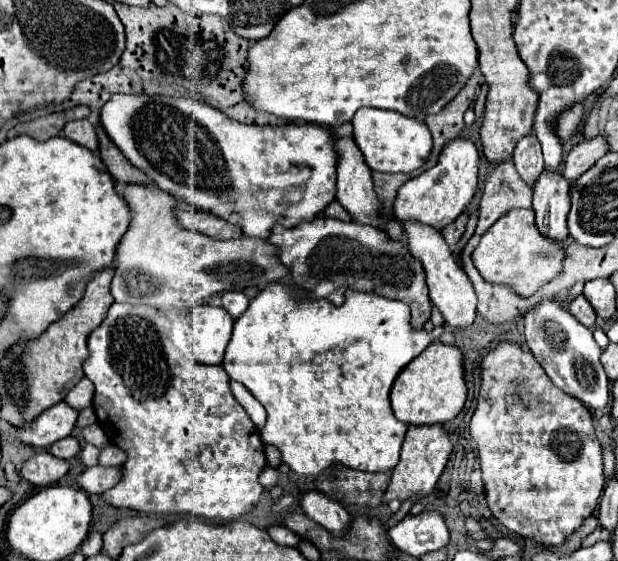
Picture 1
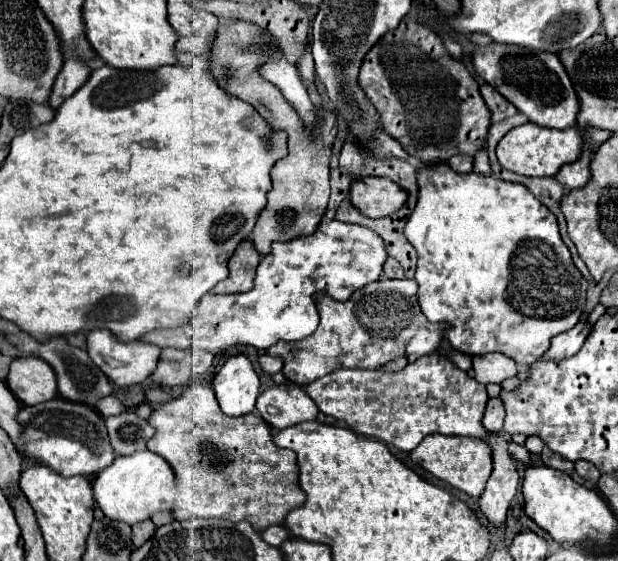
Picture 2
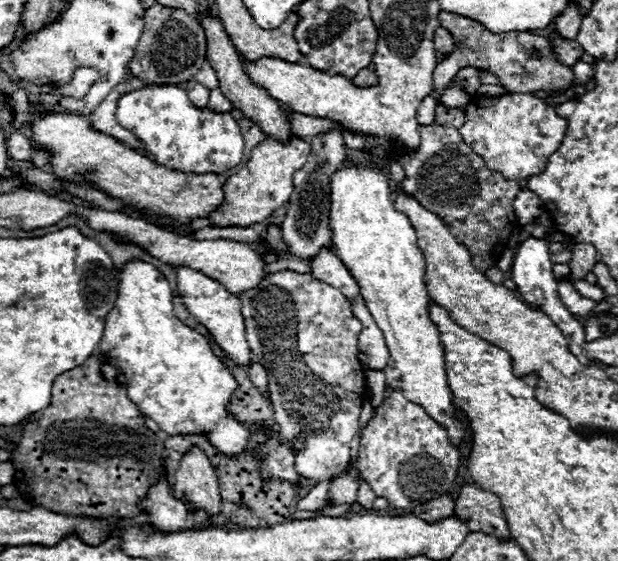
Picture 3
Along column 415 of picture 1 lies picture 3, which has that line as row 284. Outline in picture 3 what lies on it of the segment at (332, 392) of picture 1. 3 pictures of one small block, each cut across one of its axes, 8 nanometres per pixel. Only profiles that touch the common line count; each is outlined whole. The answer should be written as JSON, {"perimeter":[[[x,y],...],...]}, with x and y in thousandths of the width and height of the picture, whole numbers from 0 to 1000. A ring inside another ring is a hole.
{"perimeter":[[[524,442],[521,449],[515,449],[508,460],[498,463],[498,471],[502,471],[505,496],[515,496],[518,503],[528,503],[528,506],[553,517],[553,524],[563,535],[583,531],[579,503],[563,485],[563,478],[553,471],[553,463],[540,453],[537,442]]]}

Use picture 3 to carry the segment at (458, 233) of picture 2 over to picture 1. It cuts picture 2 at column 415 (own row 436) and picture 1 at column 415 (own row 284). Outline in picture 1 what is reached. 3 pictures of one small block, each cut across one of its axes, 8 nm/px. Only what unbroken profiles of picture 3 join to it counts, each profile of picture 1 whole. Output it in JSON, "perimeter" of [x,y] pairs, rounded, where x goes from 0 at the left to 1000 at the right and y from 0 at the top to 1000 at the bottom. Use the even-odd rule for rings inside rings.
{"perimeter":[[[586,193],[586,196],[579,196],[579,203],[573,203],[570,225],[573,225],[573,250],[576,250],[579,264],[586,267],[592,292],[608,307],[670,307],[689,292],[689,285],[699,271],[699,239],[696,239],[693,225],[673,210],[657,210],[654,203],[644,203],[644,200]]]}

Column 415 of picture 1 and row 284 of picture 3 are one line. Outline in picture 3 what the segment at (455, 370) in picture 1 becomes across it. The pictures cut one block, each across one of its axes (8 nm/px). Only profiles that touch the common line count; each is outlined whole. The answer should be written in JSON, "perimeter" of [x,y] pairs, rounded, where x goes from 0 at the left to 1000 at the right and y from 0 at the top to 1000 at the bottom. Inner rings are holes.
{"perimeter":[[[570,292],[544,303],[534,324],[534,406],[540,410],[540,442],[576,496],[592,549],[621,595],[631,624],[628,652],[621,656],[625,688],[650,695],[663,717],[686,724],[686,731],[725,766],[728,788],[741,795],[751,777],[751,756],[738,745],[731,724],[709,585],[693,567],[699,535],[686,506],[689,471],[663,392],[638,374],[631,349],[631,317],[625,303],[608,292]]]}

